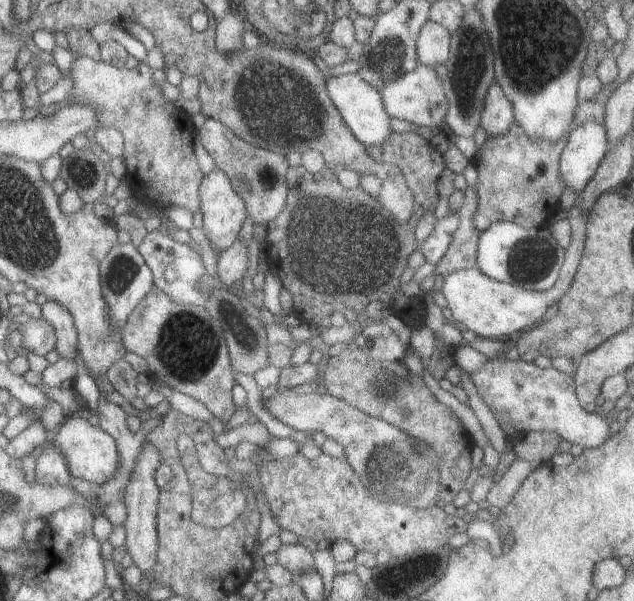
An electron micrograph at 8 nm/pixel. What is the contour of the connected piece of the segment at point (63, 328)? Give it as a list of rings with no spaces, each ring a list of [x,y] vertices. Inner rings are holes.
[[[47,300],[41,304],[41,318],[49,322],[54,333],[54,349],[59,358],[73,360],[77,353],[76,331],[73,325],[73,319],[55,301]]]

